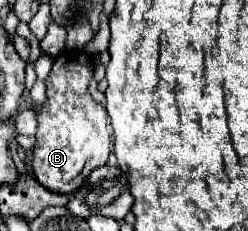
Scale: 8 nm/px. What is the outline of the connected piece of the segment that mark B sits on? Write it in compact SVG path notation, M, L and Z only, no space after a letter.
M53 66L45 80L47 100L43 104L33 104L39 126L31 166L35 180L55 194L79 190L95 168L107 164L111 154L109 118L105 106L89 94L91 78L93 66Z

